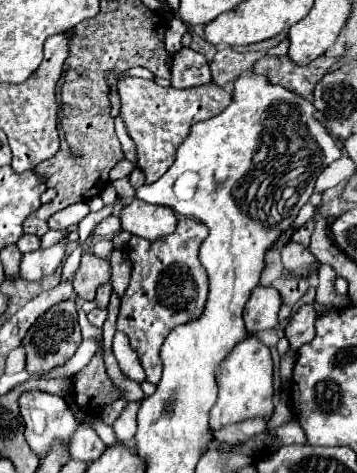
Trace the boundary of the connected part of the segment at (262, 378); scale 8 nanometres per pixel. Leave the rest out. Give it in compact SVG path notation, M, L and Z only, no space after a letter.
M248 336L238 342L232 354L218 366L216 370L218 380L218 400L210 410L210 428L218 430L226 424L234 424L240 420L256 418L256 416L270 416L274 412L272 404L272 356L268 346L258 340L256 336Z

